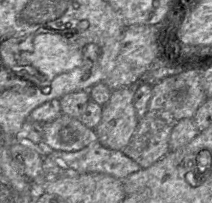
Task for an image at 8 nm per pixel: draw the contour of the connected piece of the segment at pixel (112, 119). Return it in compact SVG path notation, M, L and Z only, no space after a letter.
M135 87L114 90L109 101L102 106L100 123L94 128L102 146L122 151L129 143L139 122L134 93Z

